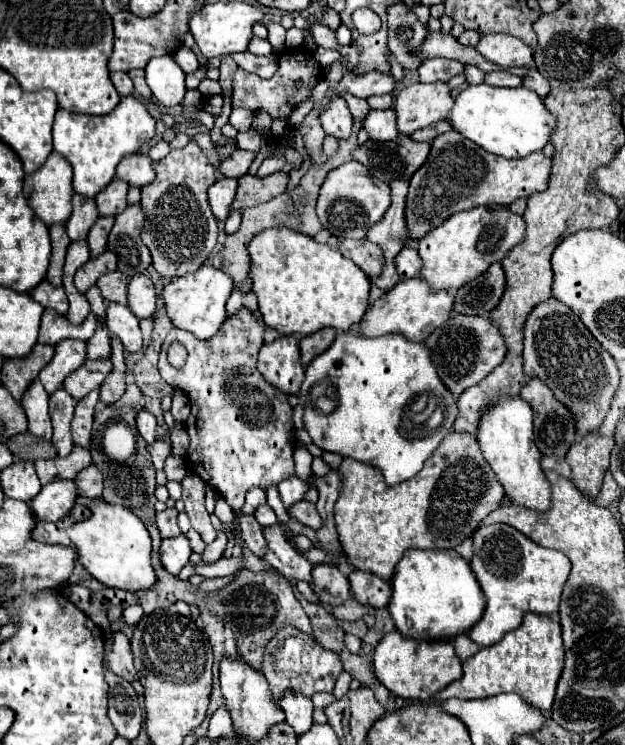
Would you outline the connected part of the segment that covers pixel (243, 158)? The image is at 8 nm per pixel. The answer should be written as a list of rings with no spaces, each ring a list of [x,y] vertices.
[[[236,149],[230,157],[226,157],[224,161],[220,161],[220,165],[218,165],[218,175],[220,175],[220,177],[240,179],[242,175],[248,173],[248,167],[250,167],[250,163],[254,161],[254,157],[256,157],[256,153],[252,153],[252,151]]]

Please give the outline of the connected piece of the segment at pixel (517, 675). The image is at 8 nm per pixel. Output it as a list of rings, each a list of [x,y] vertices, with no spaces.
[[[526,613],[522,625],[516,631],[506,633],[498,643],[480,649],[474,657],[470,657],[464,663],[464,677],[462,679],[450,683],[448,687],[444,687],[438,695],[434,695],[428,701],[407,701],[404,706],[420,703],[430,706],[434,701],[442,701],[442,699],[450,699],[450,697],[458,697],[458,699],[484,699],[484,697],[492,697],[492,695],[498,695],[498,693],[518,693],[528,705],[548,713],[550,707],[552,707],[552,701],[554,701],[554,693],[556,693],[556,685],[558,685],[562,669],[564,669],[564,645],[562,645],[560,623],[554,617],[548,617],[548,615]]]

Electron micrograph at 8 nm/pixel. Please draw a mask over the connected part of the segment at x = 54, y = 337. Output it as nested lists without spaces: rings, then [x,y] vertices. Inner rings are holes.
[[[46,309],[42,313],[42,325],[40,325],[40,335],[38,341],[56,345],[62,339],[82,339],[88,341],[96,331],[96,315],[90,311],[84,323],[72,325],[64,315],[56,313],[54,309]]]

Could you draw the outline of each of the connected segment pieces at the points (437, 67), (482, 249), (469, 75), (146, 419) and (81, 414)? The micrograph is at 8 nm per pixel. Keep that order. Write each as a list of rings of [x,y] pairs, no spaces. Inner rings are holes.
[[[442,57],[426,59],[426,61],[422,61],[422,65],[418,67],[418,73],[420,73],[420,81],[422,81],[422,83],[436,83],[436,81],[448,83],[450,77],[460,75],[462,71],[464,71],[464,65],[462,65],[460,61],[442,59]]]
[[[490,205],[458,213],[418,241],[418,253],[424,261],[420,277],[432,291],[458,289],[482,275],[492,263],[502,261],[502,257],[506,257],[506,253],[524,239],[524,229],[524,219],[510,213],[508,207]]]
[[[466,65],[464,77],[466,77],[466,83],[468,85],[478,85],[478,83],[484,81],[484,73],[478,67],[474,67],[474,65]]]
[[[142,409],[142,411],[136,415],[136,429],[138,429],[140,437],[142,437],[148,445],[154,443],[154,439],[156,439],[156,419],[154,419],[152,413],[148,413],[148,411]]]
[[[94,389],[90,395],[80,399],[74,409],[74,419],[72,419],[72,439],[80,447],[90,447],[90,431],[92,431],[92,415],[94,407],[98,403],[98,389]]]

